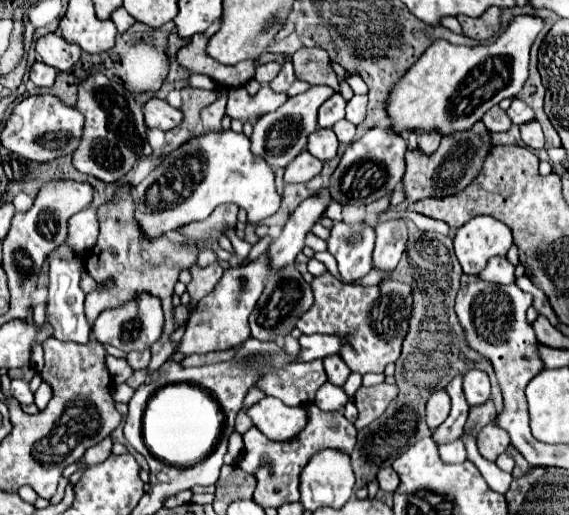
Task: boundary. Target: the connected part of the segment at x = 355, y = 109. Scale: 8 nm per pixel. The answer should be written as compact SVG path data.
M354 95L354 97L348 101L348 105L346 105L346 119L348 119L350 123L354 123L354 125L362 123L362 119L364 119L364 115L366 115L366 101L368 101L366 95Z

